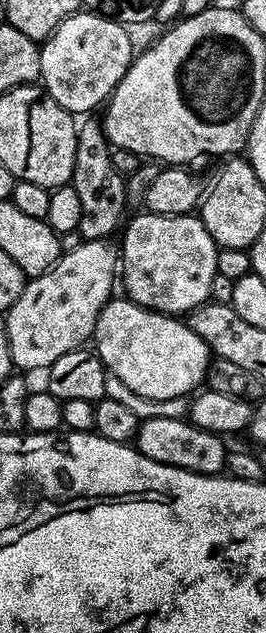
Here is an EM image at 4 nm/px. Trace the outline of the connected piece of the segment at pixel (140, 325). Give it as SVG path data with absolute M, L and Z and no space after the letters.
M126 296L112 297L103 305L103 310L97 316L93 349L107 367L108 374L117 376L125 388L133 388L137 396L145 396L149 400L187 398L204 385L207 368L213 361L205 340L201 340L201 336L197 336L186 321L169 314L158 314L155 310L145 310Z

